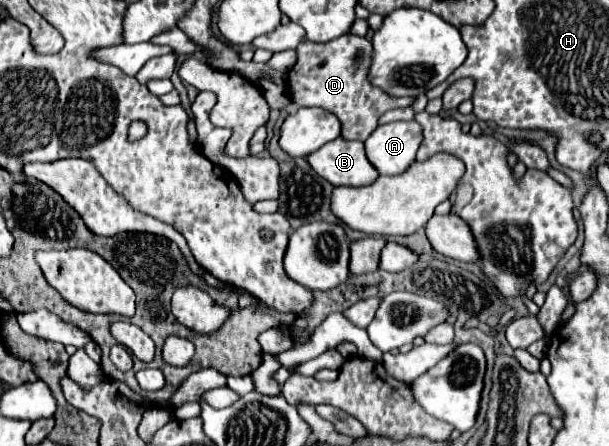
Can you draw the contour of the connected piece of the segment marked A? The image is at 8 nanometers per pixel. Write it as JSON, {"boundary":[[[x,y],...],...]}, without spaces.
{"boundary":[[[416,120],[382,124],[366,140],[366,156],[380,174],[398,174],[416,160],[422,138]]]}

